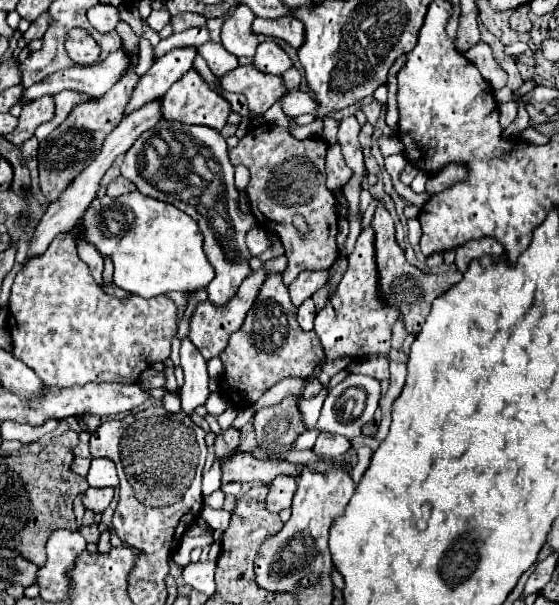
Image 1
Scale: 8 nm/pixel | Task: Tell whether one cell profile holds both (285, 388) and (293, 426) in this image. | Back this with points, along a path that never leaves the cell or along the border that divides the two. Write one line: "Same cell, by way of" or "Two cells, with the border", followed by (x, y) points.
Two cells, with the border (255, 411), (261, 410), (265, 407), (275, 406), (276, 404), (282, 402), (282, 400), (284, 400), (284, 398), (287, 398), (288, 396), (301, 395)

